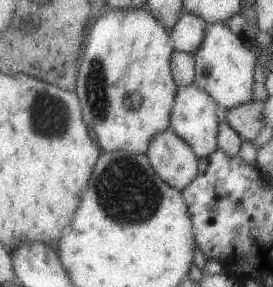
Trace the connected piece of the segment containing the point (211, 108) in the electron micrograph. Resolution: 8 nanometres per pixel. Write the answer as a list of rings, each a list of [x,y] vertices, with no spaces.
[[[194,84],[177,87],[170,126],[199,158],[214,153],[218,148],[221,116],[217,113],[217,107],[214,99],[210,99],[206,91],[198,89]]]

